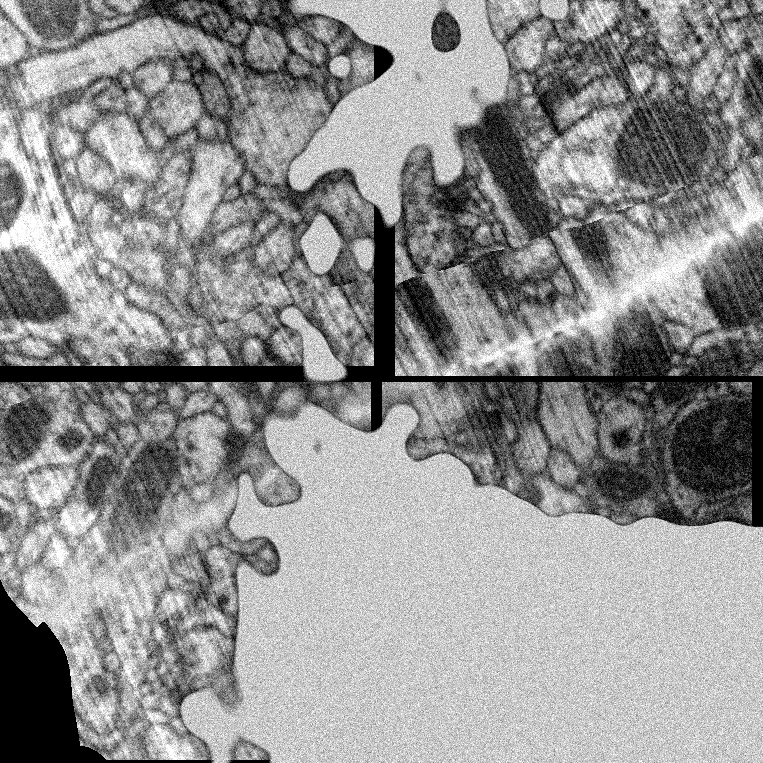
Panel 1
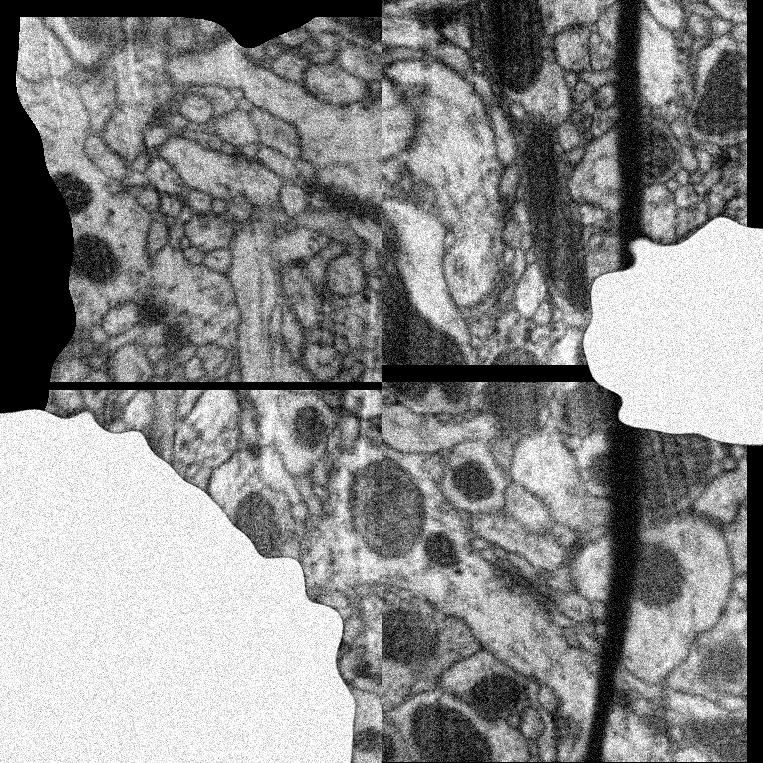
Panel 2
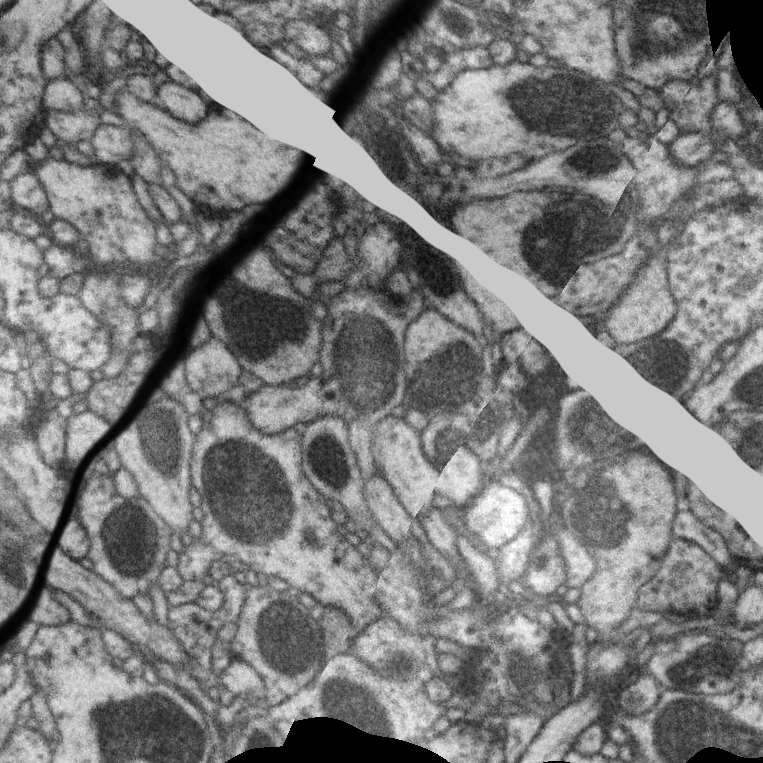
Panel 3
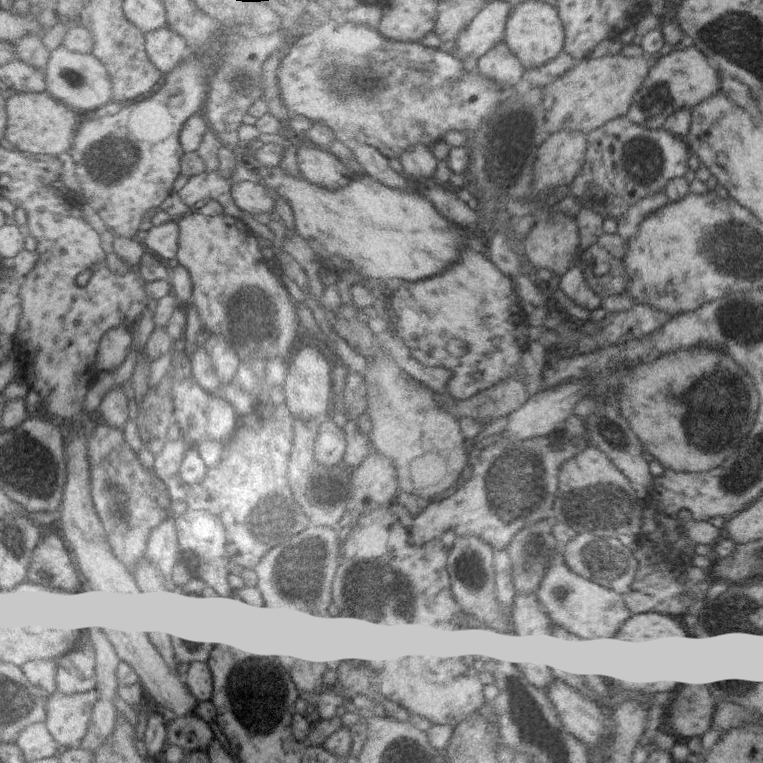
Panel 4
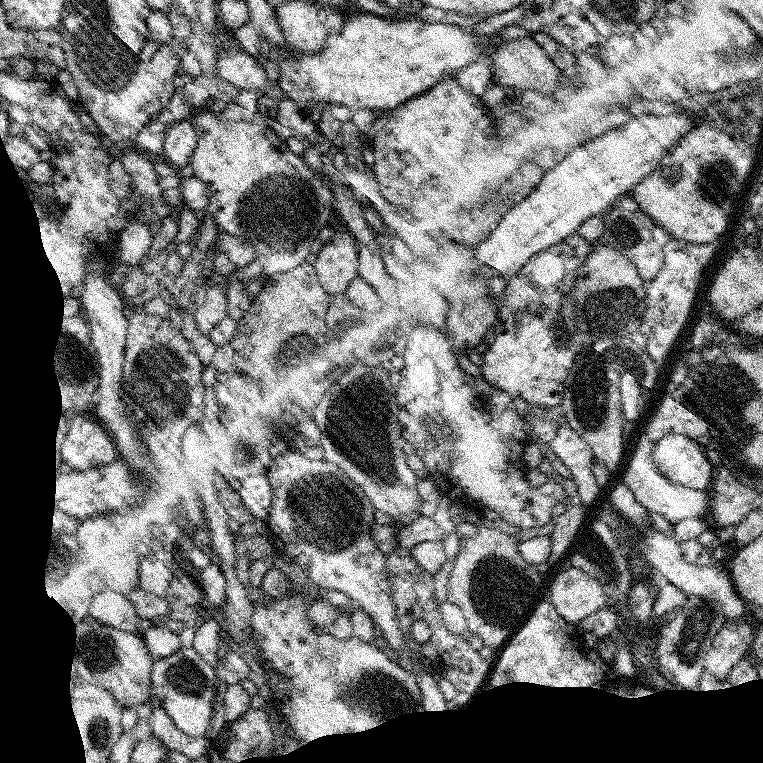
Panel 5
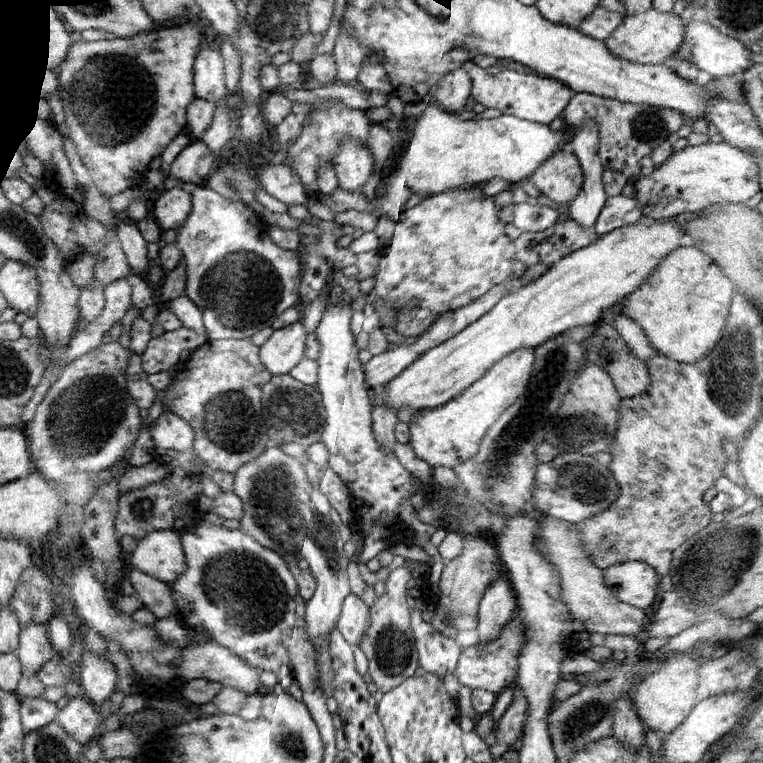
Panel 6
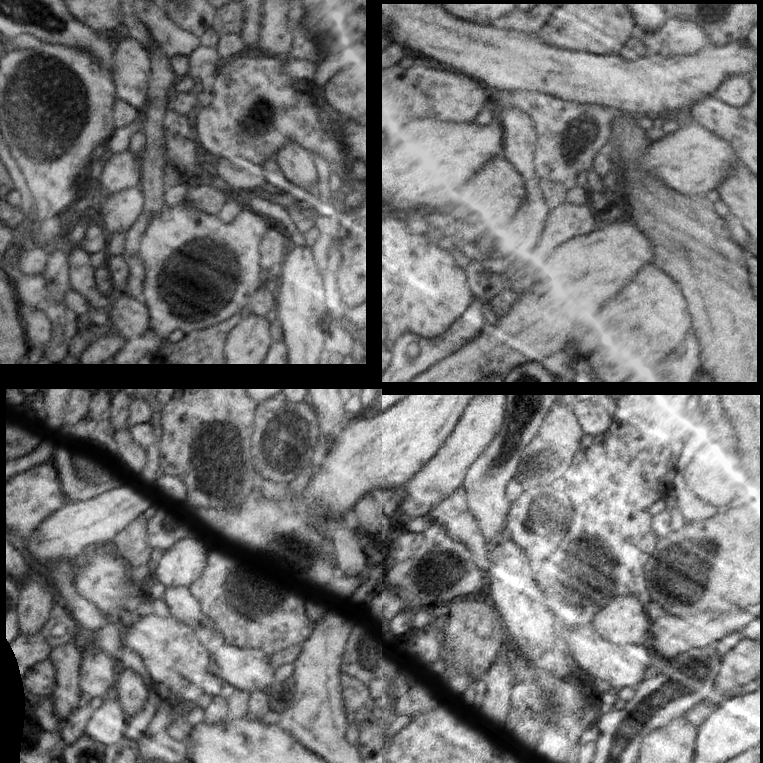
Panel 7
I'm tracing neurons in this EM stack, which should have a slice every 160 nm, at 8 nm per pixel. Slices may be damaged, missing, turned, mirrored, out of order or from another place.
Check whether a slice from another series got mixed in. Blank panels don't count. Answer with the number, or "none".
none

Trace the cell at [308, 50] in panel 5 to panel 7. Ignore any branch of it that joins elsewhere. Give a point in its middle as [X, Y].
[298, 166]

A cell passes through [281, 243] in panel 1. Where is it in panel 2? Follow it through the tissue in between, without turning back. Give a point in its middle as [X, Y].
[347, 277]

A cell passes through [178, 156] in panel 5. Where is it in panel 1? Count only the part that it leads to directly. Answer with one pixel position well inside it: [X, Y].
[92, 173]

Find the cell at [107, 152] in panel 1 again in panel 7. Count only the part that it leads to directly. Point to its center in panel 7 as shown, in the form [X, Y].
[200, 274]

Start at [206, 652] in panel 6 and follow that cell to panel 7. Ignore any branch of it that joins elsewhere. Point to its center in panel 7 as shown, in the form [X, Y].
[250, 670]

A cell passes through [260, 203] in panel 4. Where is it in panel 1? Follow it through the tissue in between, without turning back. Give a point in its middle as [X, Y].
[179, 109]

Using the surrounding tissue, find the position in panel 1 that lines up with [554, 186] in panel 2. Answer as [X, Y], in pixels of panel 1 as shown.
[520, 173]

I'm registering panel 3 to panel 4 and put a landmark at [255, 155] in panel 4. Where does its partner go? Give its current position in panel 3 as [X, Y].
[120, 91]

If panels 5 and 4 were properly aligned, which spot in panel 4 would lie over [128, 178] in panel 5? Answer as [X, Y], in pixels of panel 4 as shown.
[121, 268]

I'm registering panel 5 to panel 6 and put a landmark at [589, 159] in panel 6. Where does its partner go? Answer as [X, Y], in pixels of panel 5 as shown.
[558, 56]

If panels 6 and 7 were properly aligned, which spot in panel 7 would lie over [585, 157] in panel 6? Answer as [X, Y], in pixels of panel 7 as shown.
[519, 160]

